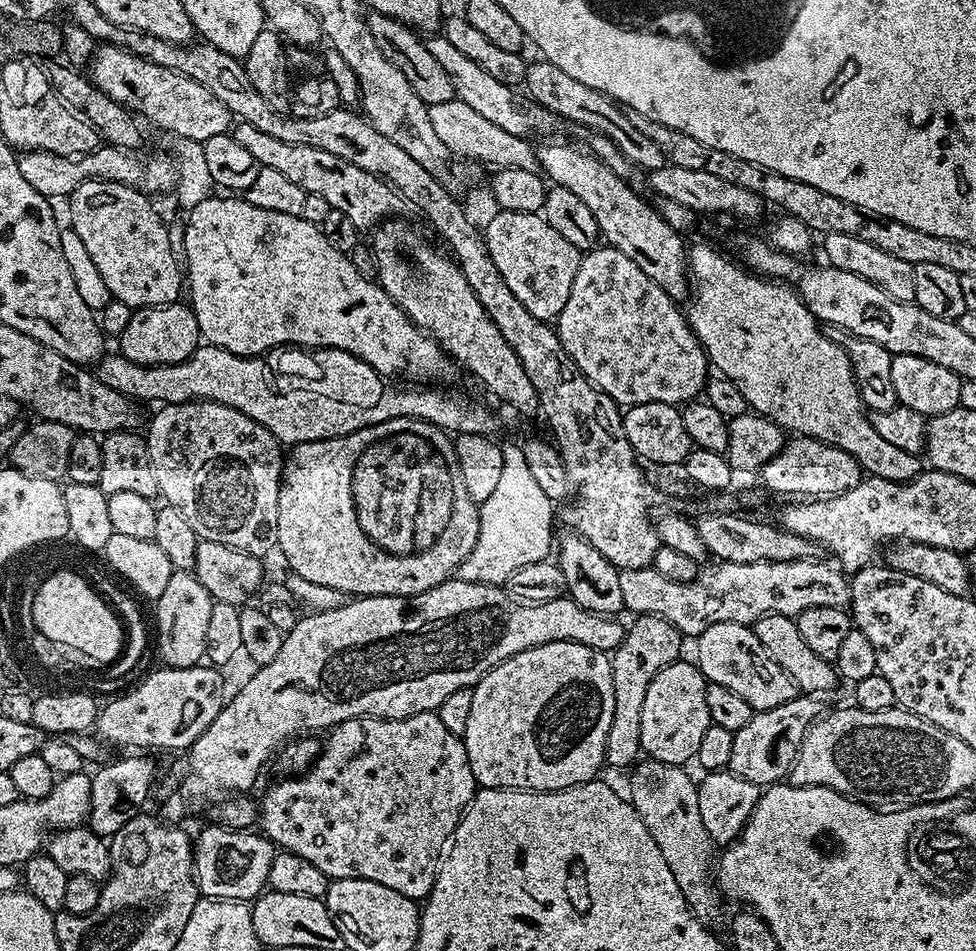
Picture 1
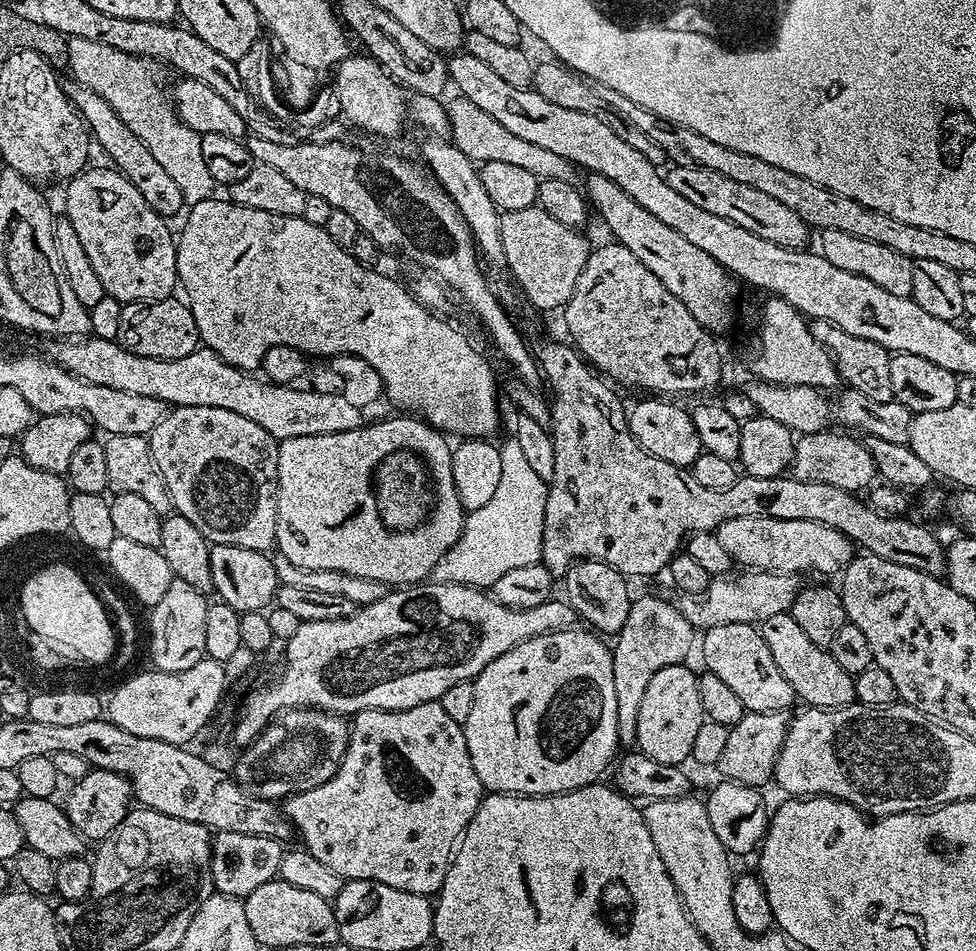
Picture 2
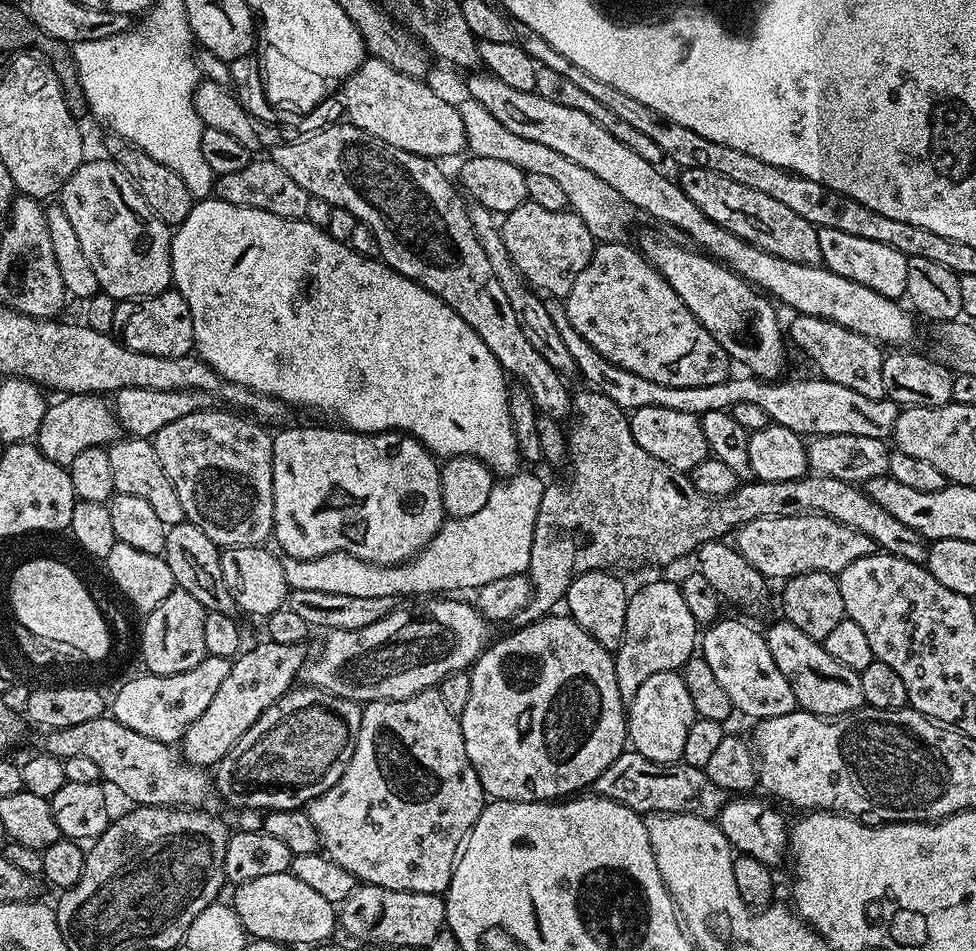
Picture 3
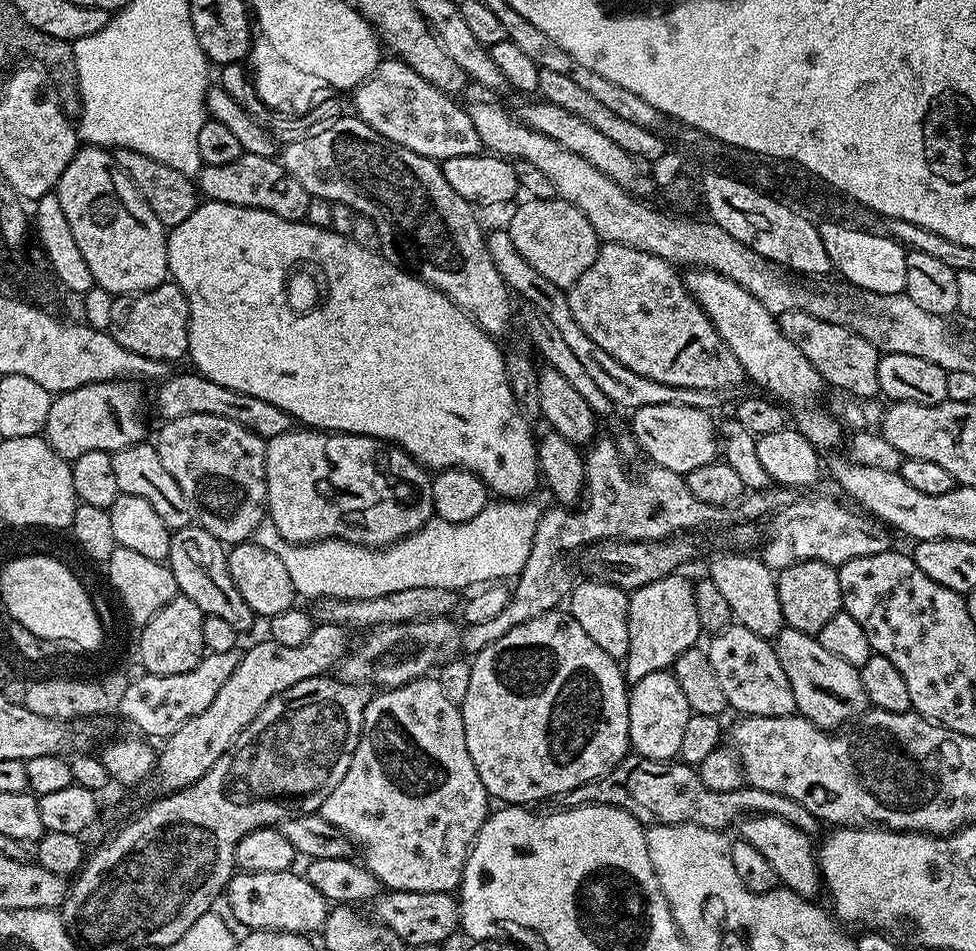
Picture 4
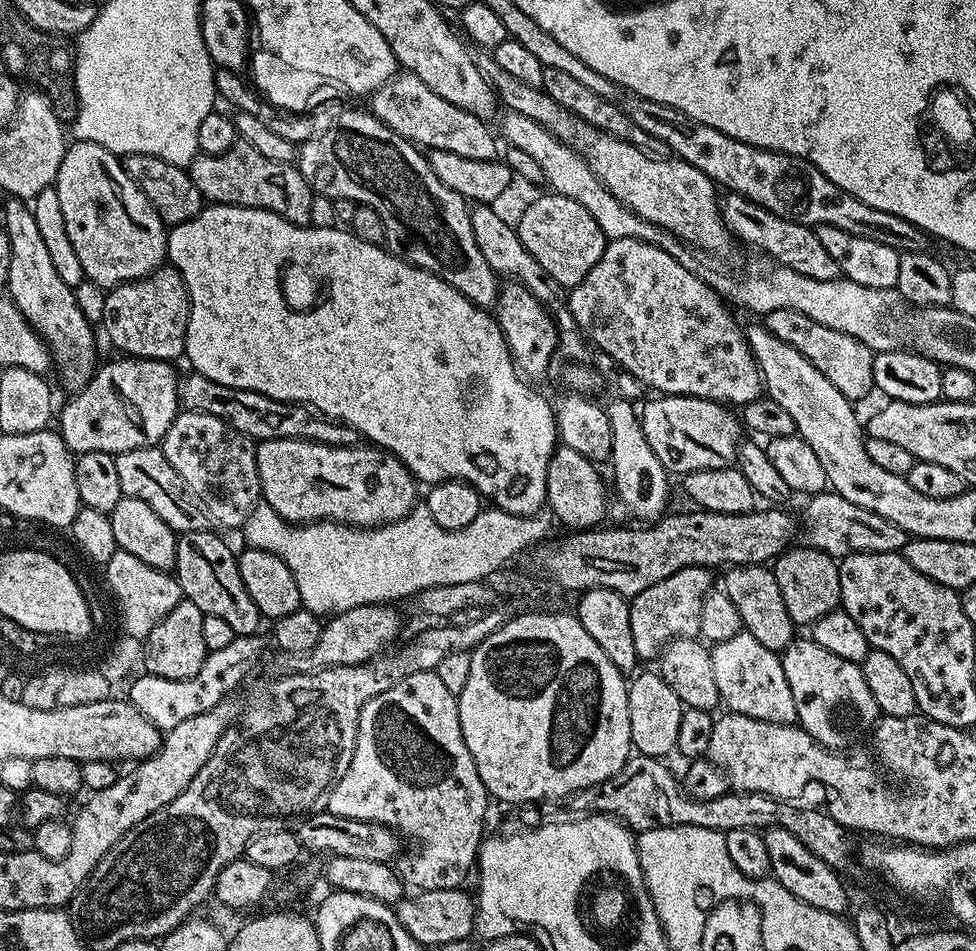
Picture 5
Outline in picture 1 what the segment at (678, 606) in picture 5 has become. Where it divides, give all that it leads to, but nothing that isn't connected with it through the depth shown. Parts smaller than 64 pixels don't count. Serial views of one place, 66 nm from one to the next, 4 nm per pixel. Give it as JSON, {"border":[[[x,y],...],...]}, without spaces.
{"border":[[[637,615],[631,625],[627,625],[624,640],[610,654],[612,661],[612,681],[614,682],[614,718],[610,718],[610,734],[606,734],[607,767],[628,768],[642,756],[642,705],[646,703],[646,690],[650,682],[666,666],[681,659],[682,637],[678,629],[661,616]]]}

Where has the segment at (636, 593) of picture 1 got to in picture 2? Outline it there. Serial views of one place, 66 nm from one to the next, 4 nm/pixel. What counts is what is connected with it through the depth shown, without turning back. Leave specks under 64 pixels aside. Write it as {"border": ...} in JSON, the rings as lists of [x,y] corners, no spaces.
{"border":[[[744,570],[741,571],[739,574],[741,576],[734,576],[735,574],[727,574],[719,578],[713,579],[708,589],[705,590],[704,594],[700,596],[699,599],[697,599],[695,602],[689,603],[692,605],[690,605],[689,608],[686,608],[686,615],[689,622],[692,624],[693,629],[707,630],[709,628],[713,628],[714,626],[730,626],[731,624],[750,624],[756,626],[759,625],[761,620],[770,618],[770,614],[782,614],[783,612],[792,611],[792,604],[794,603],[794,601],[796,601],[796,595],[800,593],[800,589],[802,587],[801,581],[796,581],[799,579],[797,579],[795,575],[785,574],[783,572],[757,572],[755,570]]]}

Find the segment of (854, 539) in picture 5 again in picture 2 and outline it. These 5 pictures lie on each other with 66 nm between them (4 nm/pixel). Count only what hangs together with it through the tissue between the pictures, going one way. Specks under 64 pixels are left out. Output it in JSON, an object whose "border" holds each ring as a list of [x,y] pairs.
{"border":[[[769,516],[730,518],[730,522],[722,522],[715,533],[726,553],[744,570],[785,574],[816,571],[832,576],[835,572],[836,575],[843,573],[854,555],[854,545],[846,534],[813,520],[783,520]]]}

